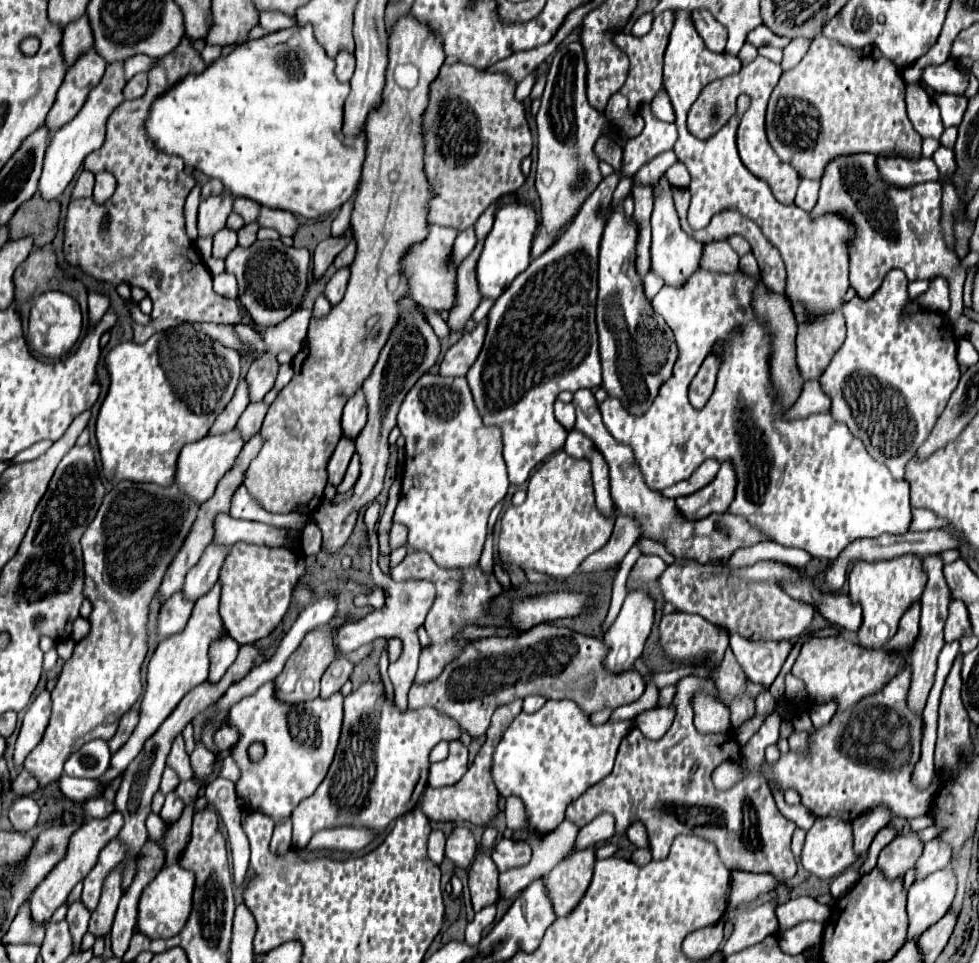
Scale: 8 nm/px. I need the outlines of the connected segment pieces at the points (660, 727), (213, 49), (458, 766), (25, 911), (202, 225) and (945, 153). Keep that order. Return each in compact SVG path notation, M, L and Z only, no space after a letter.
M665 688L659 690L659 702L655 708L651 710L645 710L641 712L637 718L635 718L635 726L651 740L659 740L669 724L672 724L675 717L675 709L671 706L665 706Z
M205 46L203 50L201 50L201 56L203 56L203 60L205 60L205 64L209 64L209 62L215 62L219 56L223 54L223 46Z
M459 740L449 742L449 756L443 762L431 764L429 784L431 786L447 786L455 784L467 772L467 748Z
M29 902L21 906L21 912L17 912L9 932L5 934L5 944L37 944L41 946L45 938L45 922L35 922L31 916Z
M223 192L223 194L225 196L211 196L201 202L199 220L197 220L197 228L199 228L201 238L213 236L221 228L225 228L225 220L231 214L233 196L229 192Z
M939 146L939 150L933 154L933 160L941 172L941 182L947 184L951 180L951 174L957 170L957 162L955 162L955 152L945 148L945 146Z

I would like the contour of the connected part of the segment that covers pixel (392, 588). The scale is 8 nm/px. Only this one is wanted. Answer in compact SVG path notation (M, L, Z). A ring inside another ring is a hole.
M364 516L364 521L368 529L371 556L371 576L374 583L383 587L386 592L385 608L383 610L373 610L371 614L367 614L365 618L357 620L357 622L347 622L341 624L335 630L335 648L337 654L347 654L351 650L357 650L359 646L367 644L369 640L375 638L401 638L405 644L405 656L409 658L409 662L413 662L413 666L417 668L417 660L419 660L419 652L421 652L421 644L417 638L417 628L423 624L427 610L431 608L433 600L435 600L435 586L427 580L409 580L409 582L395 582L390 576L385 576L378 565L379 543L377 532L374 529L380 516Z

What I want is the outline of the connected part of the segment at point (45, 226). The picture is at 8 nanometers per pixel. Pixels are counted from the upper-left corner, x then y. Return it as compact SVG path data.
M35 194L31 200L21 204L9 222L9 240L19 240L31 236L35 248L47 246L53 242L59 220L59 202L45 202Z

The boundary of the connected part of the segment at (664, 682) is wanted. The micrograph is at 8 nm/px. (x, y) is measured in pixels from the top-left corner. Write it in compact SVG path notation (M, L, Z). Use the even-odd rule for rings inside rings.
M679 668L677 670L671 670L671 672L655 672L653 674L653 682L657 688L663 688L663 686L671 686L673 682L679 680Z

